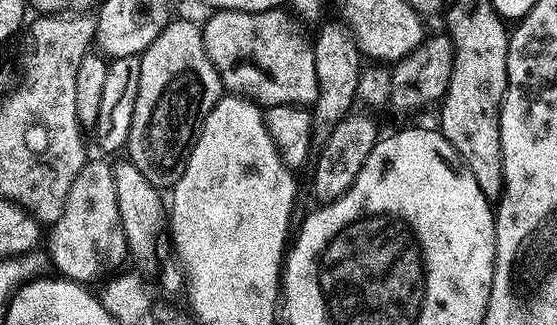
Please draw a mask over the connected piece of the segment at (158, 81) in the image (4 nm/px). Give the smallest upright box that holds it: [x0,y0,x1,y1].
[125,18,225,189]

